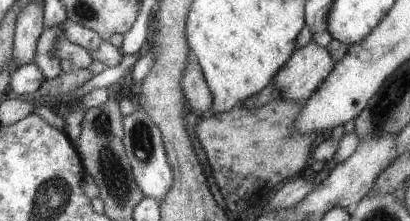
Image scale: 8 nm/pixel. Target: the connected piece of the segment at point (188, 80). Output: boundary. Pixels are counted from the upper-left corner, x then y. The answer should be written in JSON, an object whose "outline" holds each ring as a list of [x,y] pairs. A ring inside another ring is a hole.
{"outline":[[[194,55],[188,60],[188,68],[182,78],[182,88],[186,92],[186,101],[190,104],[191,112],[201,117],[212,112],[213,94],[209,90],[209,84],[206,83],[201,64]]]}

